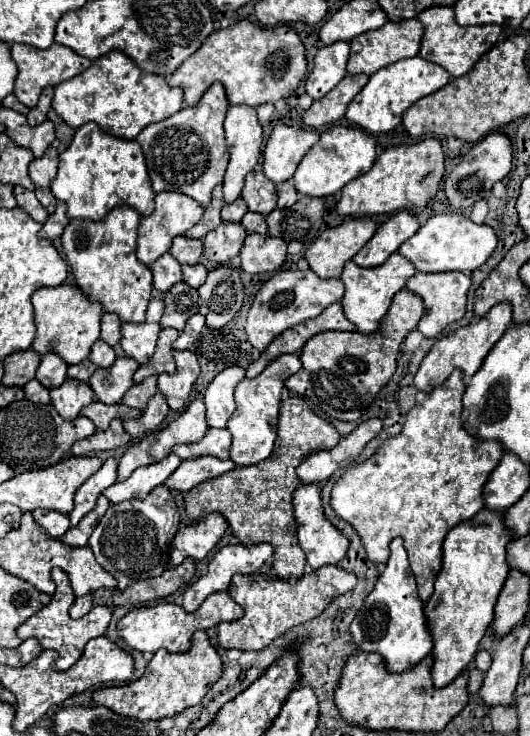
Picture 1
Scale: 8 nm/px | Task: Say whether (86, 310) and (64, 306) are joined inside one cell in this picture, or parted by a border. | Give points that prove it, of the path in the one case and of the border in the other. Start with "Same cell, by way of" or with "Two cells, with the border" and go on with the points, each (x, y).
Same cell, by way of (77, 318)

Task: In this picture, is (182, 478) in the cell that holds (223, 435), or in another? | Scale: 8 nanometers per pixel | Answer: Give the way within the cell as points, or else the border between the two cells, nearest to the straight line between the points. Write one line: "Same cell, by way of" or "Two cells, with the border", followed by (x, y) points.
Two cells, with the border (182, 460), (196, 459), (197, 457), (204, 456), (217, 457), (217, 459), (222, 460), (229, 460), (230, 458)

